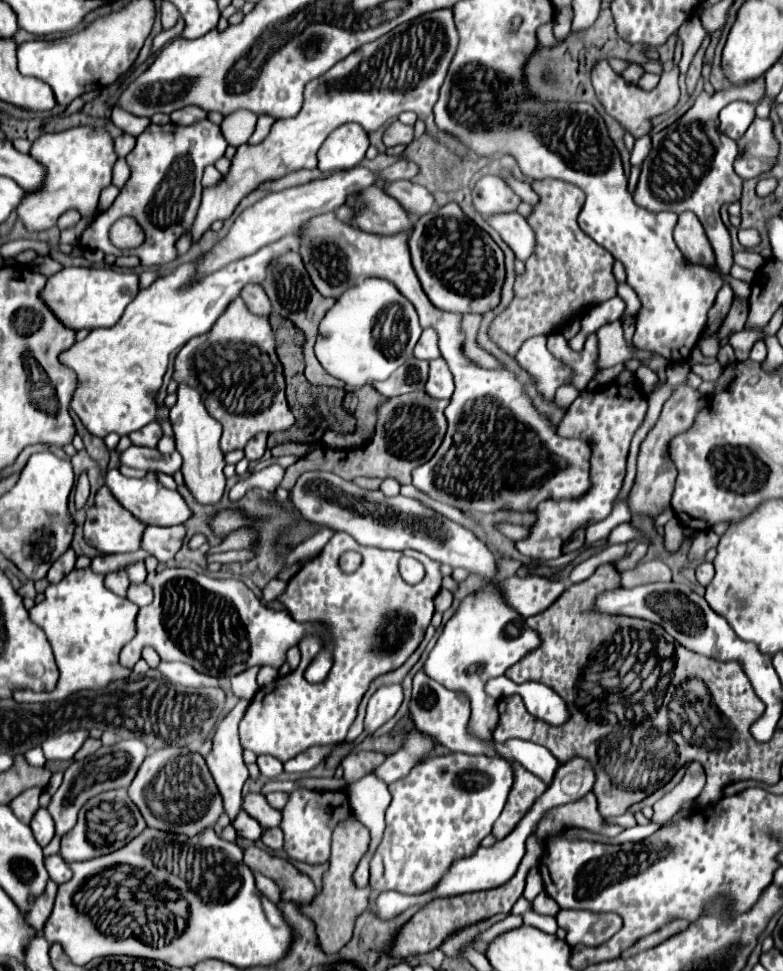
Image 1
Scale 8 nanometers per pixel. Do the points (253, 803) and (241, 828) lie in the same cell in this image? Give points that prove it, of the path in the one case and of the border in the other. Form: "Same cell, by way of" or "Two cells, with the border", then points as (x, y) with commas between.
Two cells, with the border (244, 809), (252, 818), (254, 818), (254, 820), (256, 820), (256, 822), (258, 822), (258, 824), (260, 824), (260, 826), (262, 826), (263, 829)

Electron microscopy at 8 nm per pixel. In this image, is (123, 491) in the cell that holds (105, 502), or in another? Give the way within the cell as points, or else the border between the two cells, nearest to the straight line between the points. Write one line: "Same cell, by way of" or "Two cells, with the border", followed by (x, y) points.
Two cells, with the border (105, 485), (108, 486), (114, 498), (126, 510), (129, 510), (134, 516), (137, 516), (142, 522), (149, 525)

